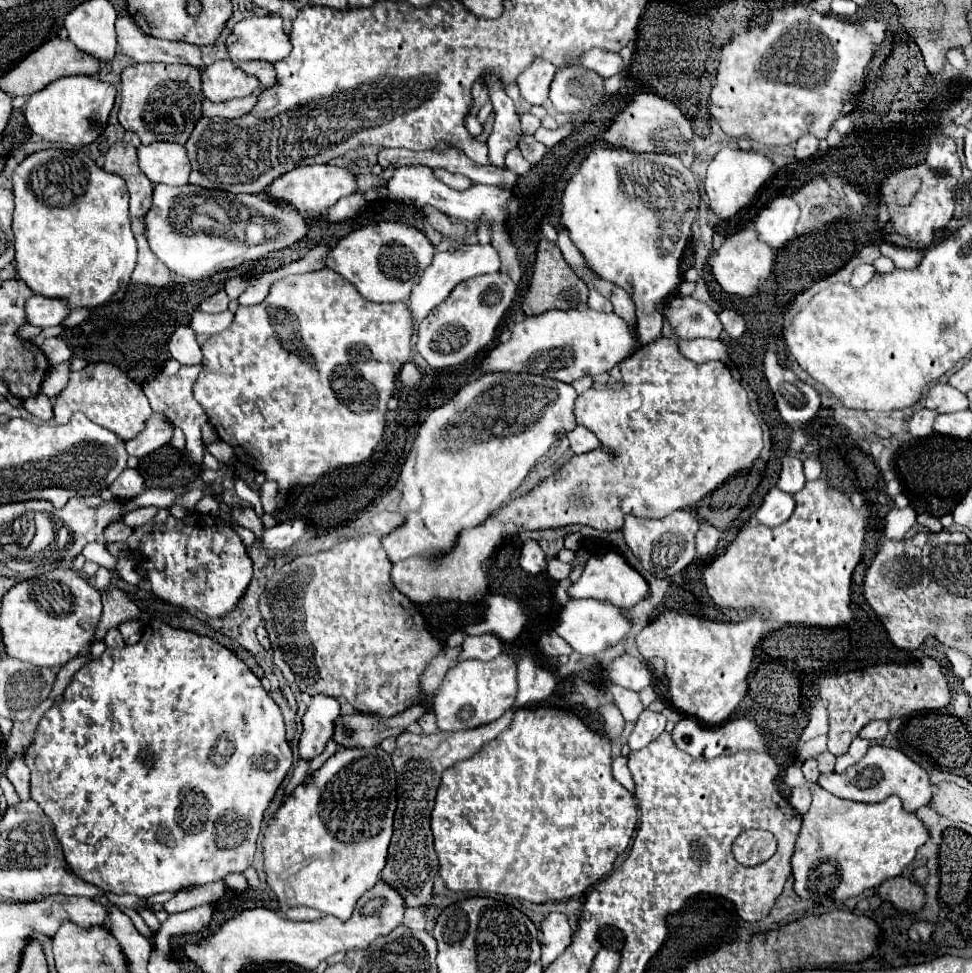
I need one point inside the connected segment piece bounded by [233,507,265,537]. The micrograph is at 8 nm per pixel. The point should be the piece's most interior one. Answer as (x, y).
(245, 516)

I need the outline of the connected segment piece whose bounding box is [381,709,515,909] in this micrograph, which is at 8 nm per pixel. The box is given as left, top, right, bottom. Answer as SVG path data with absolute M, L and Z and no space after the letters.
M509 709L501 719L481 725L469 731L457 733L431 733L431 735L413 735L403 731L397 737L397 749L391 753L393 767L397 773L397 811L395 811L395 825L393 825L393 839L389 845L387 865L383 867L381 879L391 885L405 901L405 909L409 907L427 907L431 903L433 891L433 877L437 875L439 861L433 849L433 835L431 835L431 811L437 795L437 787L441 783L441 775L447 767L465 761L467 757L475 755L483 743L497 737L505 731L511 723L513 709Z

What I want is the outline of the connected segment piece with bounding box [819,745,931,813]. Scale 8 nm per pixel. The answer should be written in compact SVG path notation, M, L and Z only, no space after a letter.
M871 745L867 755L861 761L857 761L857 765L853 765L851 769L845 769L843 773L821 775L819 785L839 799L861 803L881 803L889 795L897 795L903 801L903 809L909 813L915 813L919 807L929 805L931 801L929 775L901 751L881 745Z

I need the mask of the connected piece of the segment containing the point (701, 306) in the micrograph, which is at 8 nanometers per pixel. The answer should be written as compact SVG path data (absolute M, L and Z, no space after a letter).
M677 295L669 301L665 317L679 339L719 339L719 333L723 331L717 313L709 305L685 295Z

